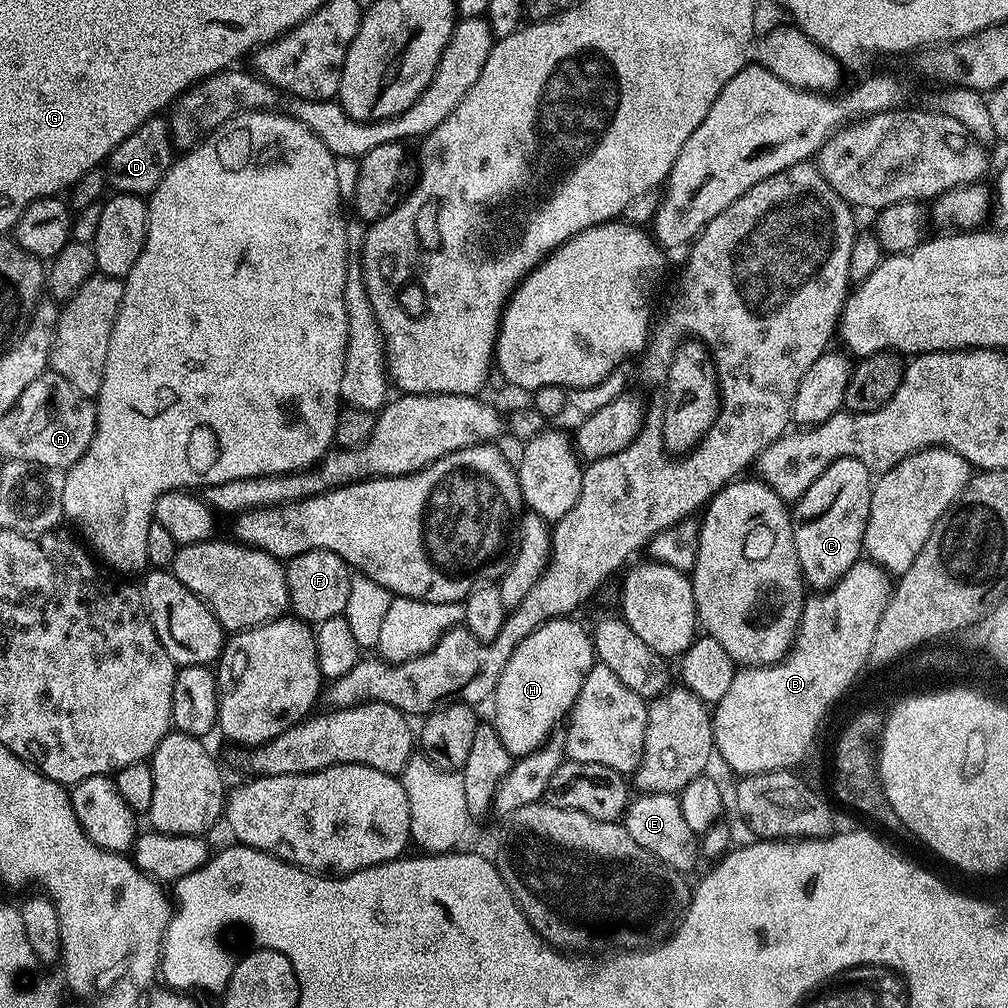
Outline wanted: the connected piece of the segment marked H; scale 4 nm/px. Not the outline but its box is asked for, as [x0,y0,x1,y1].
[492,617,596,758]

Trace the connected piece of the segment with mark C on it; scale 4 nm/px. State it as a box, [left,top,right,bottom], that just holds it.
[790,458,874,589]

